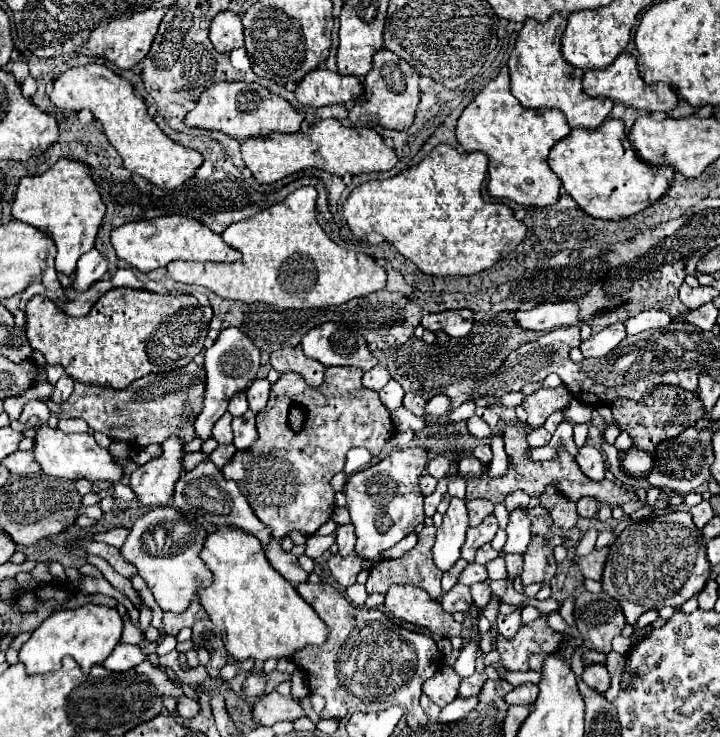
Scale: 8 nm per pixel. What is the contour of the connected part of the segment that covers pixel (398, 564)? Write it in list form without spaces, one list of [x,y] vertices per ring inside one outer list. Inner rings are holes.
[[[425,526],[418,535],[418,542],[411,552],[407,552],[405,556],[397,558],[397,560],[379,560],[367,578],[367,594],[385,594],[389,590],[389,586],[393,584],[411,584],[411,586],[419,586],[423,590],[427,590],[427,594],[433,600],[439,600],[443,594],[441,588],[441,579],[443,572],[437,568],[437,564],[433,561],[433,545],[436,538],[437,529],[435,526]]]

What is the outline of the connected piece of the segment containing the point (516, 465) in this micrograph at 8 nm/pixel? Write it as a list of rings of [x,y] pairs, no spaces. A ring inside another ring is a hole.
[[[507,428],[505,430],[505,452],[509,456],[509,472],[503,476],[503,478],[489,478],[487,474],[483,474],[483,478],[477,478],[477,480],[467,480],[467,494],[465,494],[465,500],[477,500],[477,498],[487,498],[491,500],[493,504],[497,502],[503,502],[507,494],[515,492],[515,490],[523,490],[527,492],[529,496],[541,496],[541,492],[545,490],[547,484],[557,484],[557,488],[571,500],[579,500],[583,496],[593,496],[597,500],[601,500],[603,504],[609,504],[611,508],[613,506],[621,506],[625,502],[631,502],[631,500],[639,500],[639,496],[635,492],[629,492],[625,490],[623,486],[617,486],[615,482],[609,482],[609,480],[601,480],[601,482],[593,482],[589,480],[577,466],[575,458],[569,456],[567,452],[559,452],[559,456],[555,460],[545,460],[545,462],[529,462],[525,458],[525,450],[527,450],[527,442],[525,442],[525,430],[523,428]]]

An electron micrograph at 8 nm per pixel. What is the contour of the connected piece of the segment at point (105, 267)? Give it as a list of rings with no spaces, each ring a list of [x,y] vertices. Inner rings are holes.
[[[93,248],[79,258],[77,280],[73,282],[73,288],[85,290],[85,288],[89,288],[91,282],[97,282],[97,280],[105,278],[107,272],[109,272],[109,260],[97,248]]]

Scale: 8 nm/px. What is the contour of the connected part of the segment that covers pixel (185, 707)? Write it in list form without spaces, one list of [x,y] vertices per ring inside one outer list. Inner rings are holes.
[[[181,696],[179,700],[177,700],[177,716],[175,718],[193,718],[193,716],[197,716],[201,712],[201,706],[199,706],[199,702],[197,700],[193,700],[193,698],[187,698],[187,696]]]

